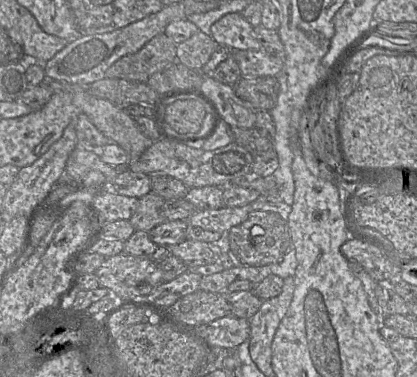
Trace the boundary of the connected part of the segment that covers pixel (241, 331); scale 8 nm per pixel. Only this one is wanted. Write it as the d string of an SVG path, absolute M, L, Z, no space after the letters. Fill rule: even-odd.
M228 315L192 328L208 347L236 349L250 337L249 319Z

